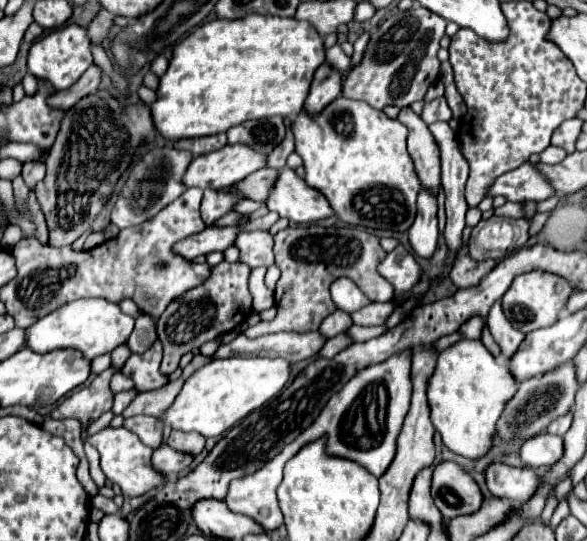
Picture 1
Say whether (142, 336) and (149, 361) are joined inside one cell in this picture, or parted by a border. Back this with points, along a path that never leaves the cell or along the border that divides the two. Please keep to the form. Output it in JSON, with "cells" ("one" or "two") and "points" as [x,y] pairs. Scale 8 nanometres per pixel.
{"cells":"two","points":[[132,354],[145,353],[145,351],[148,351],[153,346],[153,343],[155,343],[156,340],[158,340]]}

